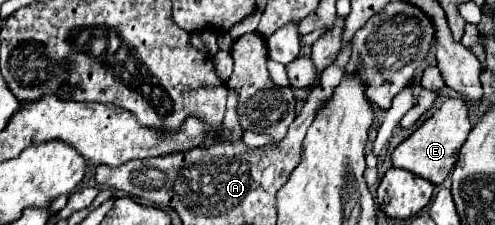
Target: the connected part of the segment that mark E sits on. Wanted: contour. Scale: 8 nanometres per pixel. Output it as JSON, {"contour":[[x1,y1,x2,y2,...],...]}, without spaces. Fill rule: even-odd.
{"contour":[[449,98,437,108,437,112,423,122,403,144,399,144,393,152,393,166,405,168,433,184,441,184,449,170,455,166,459,158,459,150,465,144,467,136,471,132,471,122,469,122,469,110,467,104,461,98]]}

